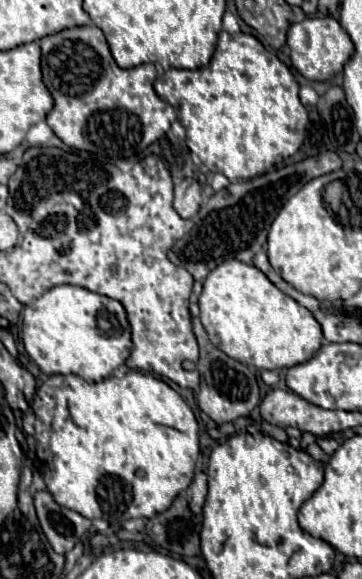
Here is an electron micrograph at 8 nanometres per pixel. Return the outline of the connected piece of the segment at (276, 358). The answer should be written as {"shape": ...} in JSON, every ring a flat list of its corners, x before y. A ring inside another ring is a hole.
{"shape":[[225,261,223,265,217,265,203,281,203,293,198,304,199,319,209,335,209,341,243,365,255,365,257,369,285,369,309,361,321,349,323,333,313,313,281,293,259,269,255,269,255,265,245,265,241,261]]}

